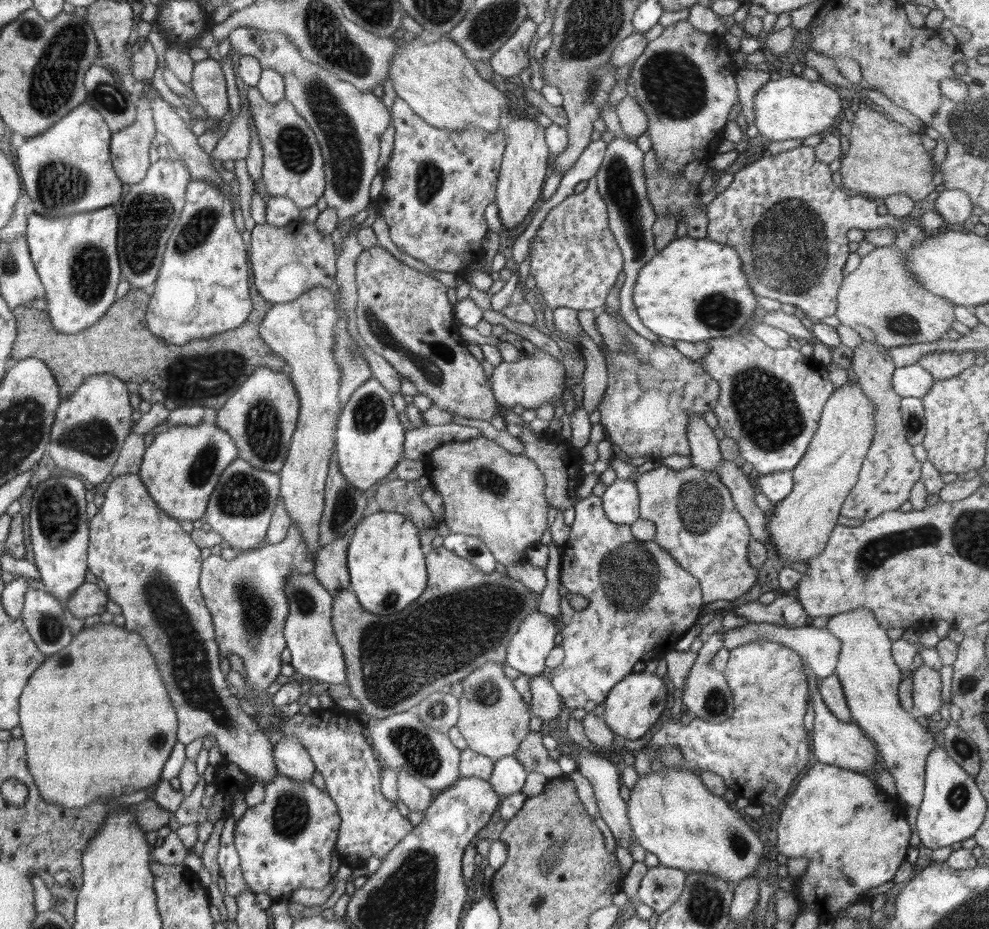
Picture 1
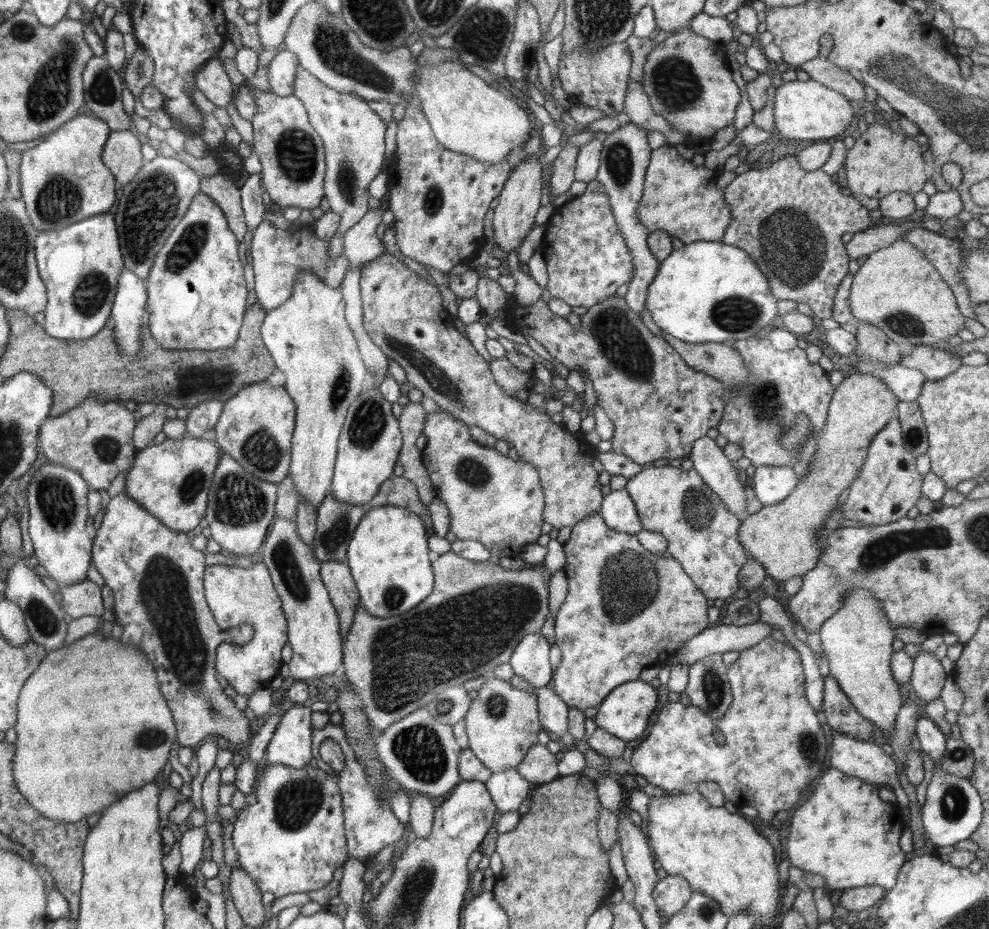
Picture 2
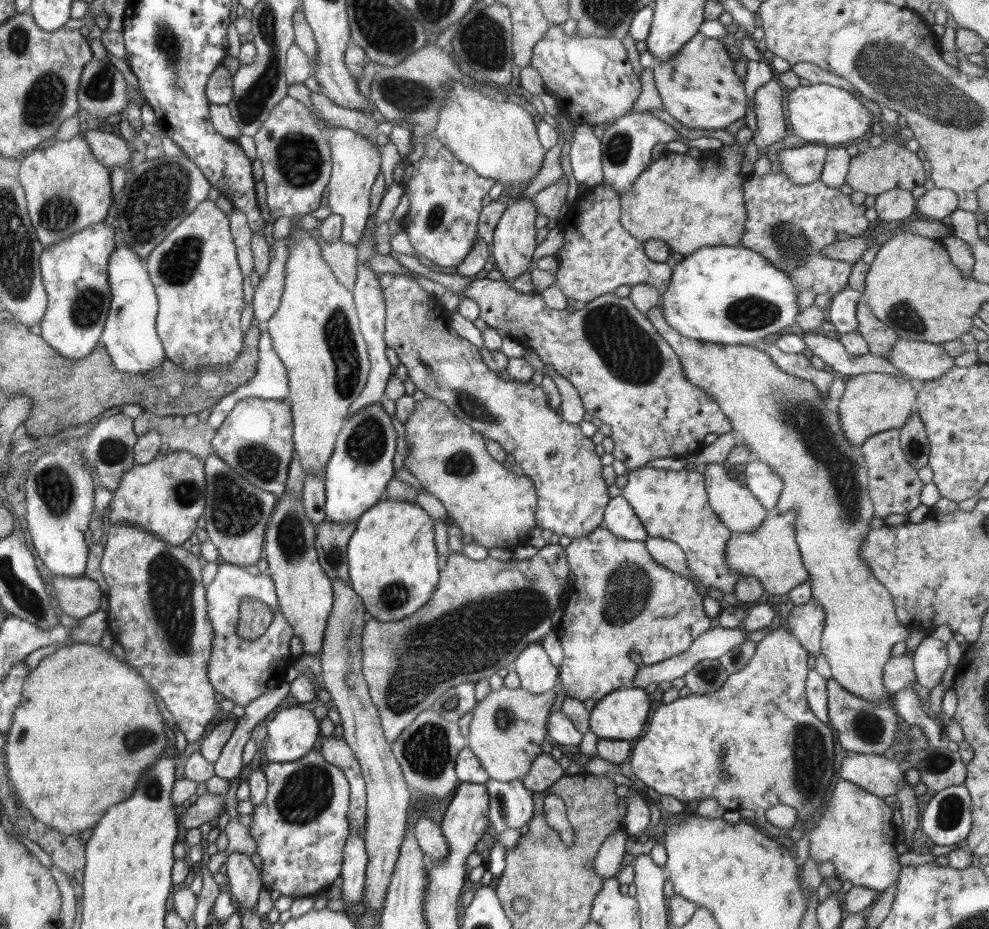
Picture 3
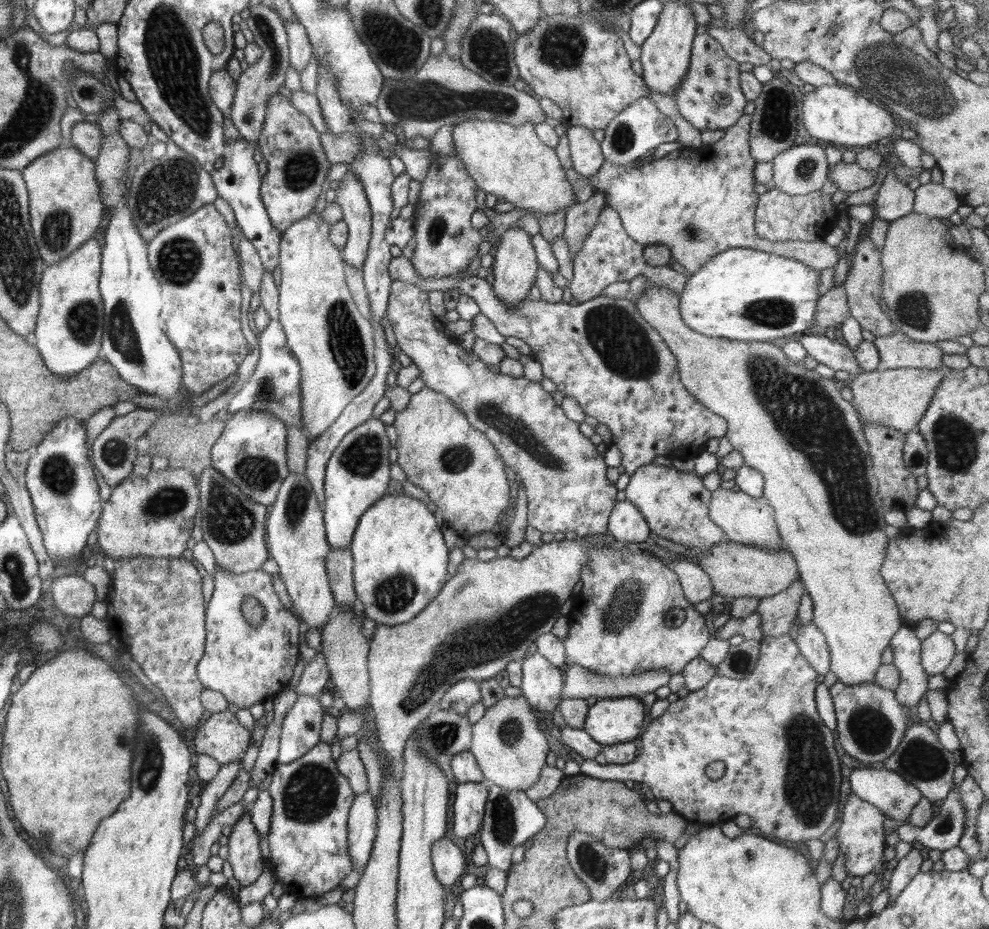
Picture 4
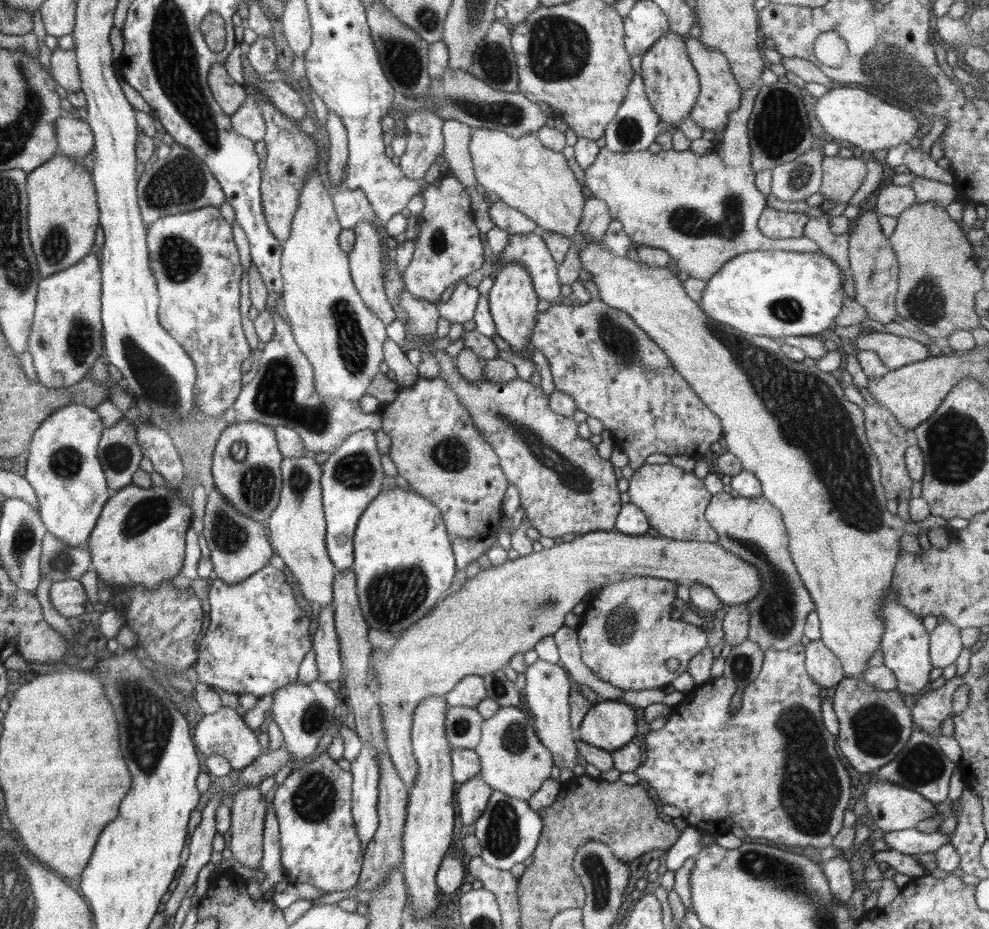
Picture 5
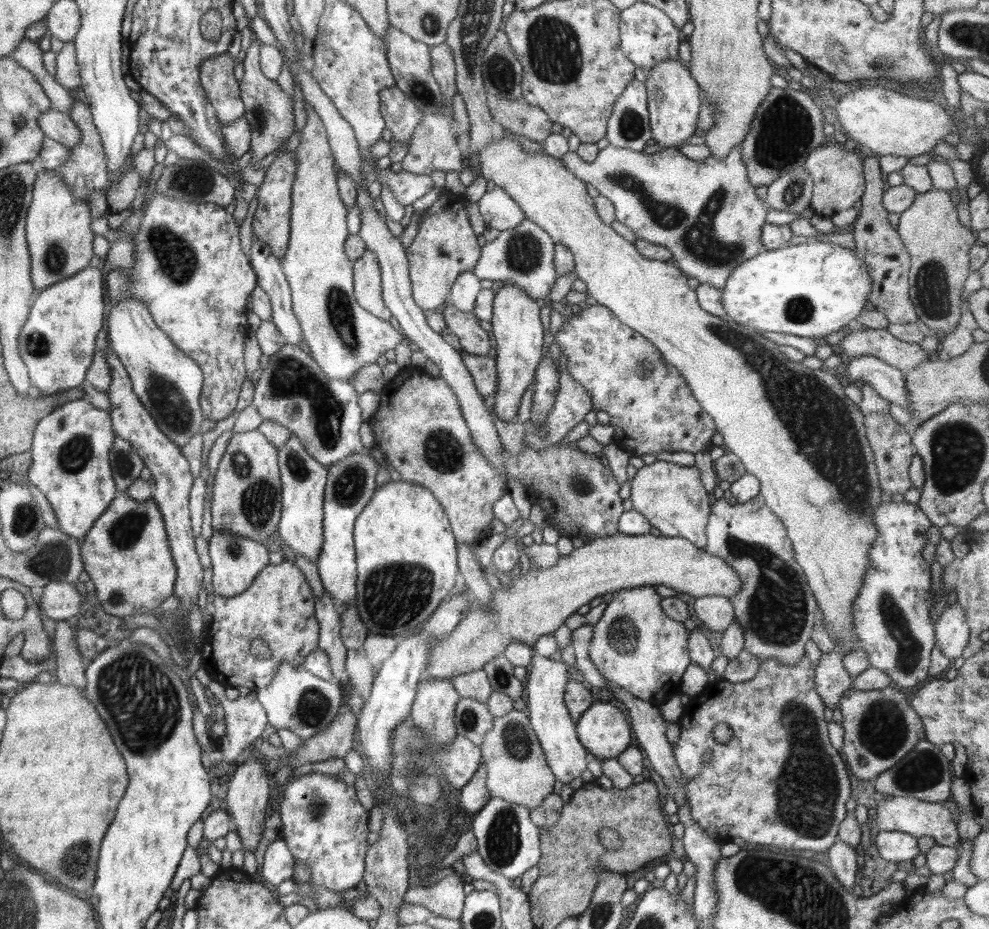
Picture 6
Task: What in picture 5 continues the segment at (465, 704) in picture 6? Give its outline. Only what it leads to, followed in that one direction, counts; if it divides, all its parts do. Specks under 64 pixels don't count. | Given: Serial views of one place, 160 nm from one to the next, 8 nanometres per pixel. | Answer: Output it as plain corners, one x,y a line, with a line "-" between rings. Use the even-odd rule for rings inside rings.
453,706
447,708
444,729
451,748
472,750
481,739
482,716
475,708

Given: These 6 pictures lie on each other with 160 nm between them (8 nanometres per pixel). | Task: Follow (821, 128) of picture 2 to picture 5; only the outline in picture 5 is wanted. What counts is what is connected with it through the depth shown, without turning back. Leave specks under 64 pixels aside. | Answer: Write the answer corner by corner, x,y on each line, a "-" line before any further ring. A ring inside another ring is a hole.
835,86
818,99
815,114
828,136
843,140
864,151
867,156
876,150
890,150
902,143
909,143
920,136
918,122
912,112
882,101
865,89
852,86

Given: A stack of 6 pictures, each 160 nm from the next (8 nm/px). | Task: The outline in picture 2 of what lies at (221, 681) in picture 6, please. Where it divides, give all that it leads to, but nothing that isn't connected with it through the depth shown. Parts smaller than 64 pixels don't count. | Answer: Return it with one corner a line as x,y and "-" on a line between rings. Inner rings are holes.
257,557
250,568
237,565
216,564
205,567
203,588
206,603
215,622
223,632
240,624
250,624
254,637
244,645
222,642
217,649
215,669
226,678
237,694
250,696
258,688
267,687
279,675
283,665
282,648
287,644
287,618
282,611
282,601
276,593
267,566

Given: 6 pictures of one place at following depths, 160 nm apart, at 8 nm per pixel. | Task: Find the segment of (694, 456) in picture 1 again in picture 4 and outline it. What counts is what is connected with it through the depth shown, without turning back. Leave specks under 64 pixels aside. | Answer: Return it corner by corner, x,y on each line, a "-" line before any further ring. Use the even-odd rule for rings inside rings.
717,488
711,494
709,517
726,533
727,540
738,544
749,544
766,550
777,550
783,542
774,520
774,509
762,496
754,498
742,491

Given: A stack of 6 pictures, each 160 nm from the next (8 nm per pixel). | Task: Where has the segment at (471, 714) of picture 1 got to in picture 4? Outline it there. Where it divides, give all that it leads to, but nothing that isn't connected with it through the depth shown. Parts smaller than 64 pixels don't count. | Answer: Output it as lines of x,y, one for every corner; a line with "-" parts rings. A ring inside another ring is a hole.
573,664
566,665
564,675
564,688
562,689
561,700
569,698
587,699
590,696
596,698
610,698
610,697
636,697
639,698
646,693
654,693
660,686
666,686
670,680
671,674
669,670
649,670
648,672
641,672
640,674
609,677
604,675
595,675
593,672
587,670
583,666
-
520,695
518,697
505,696
494,706
486,708
484,717
472,725
472,740
469,751
475,756
480,770
486,778
486,783
494,783
506,790
522,790
534,786
540,776
542,767
546,765
546,754
549,747
546,736
538,728
536,709
528,704
528,701

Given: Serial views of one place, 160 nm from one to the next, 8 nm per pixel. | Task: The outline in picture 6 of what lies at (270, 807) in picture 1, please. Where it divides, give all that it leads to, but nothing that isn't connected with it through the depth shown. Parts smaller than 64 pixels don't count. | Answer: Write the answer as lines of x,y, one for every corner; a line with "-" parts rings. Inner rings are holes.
306,773
291,781
284,790
283,800
279,804
282,830
281,838
290,849
294,863
310,866
312,876
309,882
322,885
333,891
346,891
355,888
363,879
365,857
367,856
369,811
360,804
354,786
346,784
341,776
329,777
322,773

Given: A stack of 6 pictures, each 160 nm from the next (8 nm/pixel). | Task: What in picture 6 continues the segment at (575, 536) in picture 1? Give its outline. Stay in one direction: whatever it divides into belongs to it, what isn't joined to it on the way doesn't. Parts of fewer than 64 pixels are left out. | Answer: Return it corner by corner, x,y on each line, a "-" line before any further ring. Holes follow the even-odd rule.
651,585
621,589
607,597
603,616
593,627
588,653
606,680
655,705
680,693
682,674
692,661
688,651
689,632
663,612
662,599

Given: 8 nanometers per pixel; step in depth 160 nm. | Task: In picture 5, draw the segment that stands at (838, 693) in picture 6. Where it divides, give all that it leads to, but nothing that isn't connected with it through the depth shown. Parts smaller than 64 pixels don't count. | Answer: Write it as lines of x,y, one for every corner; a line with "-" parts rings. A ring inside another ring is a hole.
820,639
806,644
805,667
810,678
826,689
835,688
845,677
842,663

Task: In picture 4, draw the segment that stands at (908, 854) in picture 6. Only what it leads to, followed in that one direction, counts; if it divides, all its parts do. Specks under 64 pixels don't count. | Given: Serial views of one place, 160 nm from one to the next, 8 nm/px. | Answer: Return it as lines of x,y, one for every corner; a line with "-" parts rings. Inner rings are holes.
958,784
942,802
940,812
922,828
907,821
896,831
899,840
913,845
920,842
926,848
945,851
955,847
961,839
966,824
966,811
961,801

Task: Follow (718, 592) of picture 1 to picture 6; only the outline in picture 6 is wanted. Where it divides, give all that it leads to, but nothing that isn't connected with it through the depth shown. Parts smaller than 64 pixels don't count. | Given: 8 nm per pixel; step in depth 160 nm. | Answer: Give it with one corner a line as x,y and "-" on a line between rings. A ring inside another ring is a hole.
655,461
639,468
629,483
633,509
641,512
654,528
660,530
660,534
670,538
680,537
689,540
698,548
705,548
706,527
711,511
709,492
695,466
685,467
671,462

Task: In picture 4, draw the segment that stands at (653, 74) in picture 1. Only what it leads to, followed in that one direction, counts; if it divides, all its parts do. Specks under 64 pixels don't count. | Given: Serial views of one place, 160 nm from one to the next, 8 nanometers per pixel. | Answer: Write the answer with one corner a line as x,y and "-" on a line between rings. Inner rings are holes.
707,32
696,33
687,75
672,95
680,116
701,131
726,130
734,126
751,107
739,83
740,73
739,62
724,52
716,38

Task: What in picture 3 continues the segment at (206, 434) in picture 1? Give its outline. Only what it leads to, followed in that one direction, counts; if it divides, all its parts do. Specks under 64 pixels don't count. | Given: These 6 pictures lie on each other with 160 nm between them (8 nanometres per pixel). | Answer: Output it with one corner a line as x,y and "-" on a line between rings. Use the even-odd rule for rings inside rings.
169,450
166,455
158,453
148,463
135,464
128,472
122,475
118,488
113,492
110,501
110,522
125,522
145,528
168,544
182,545
194,534
198,526
196,522
204,514
206,496
205,463
189,452

